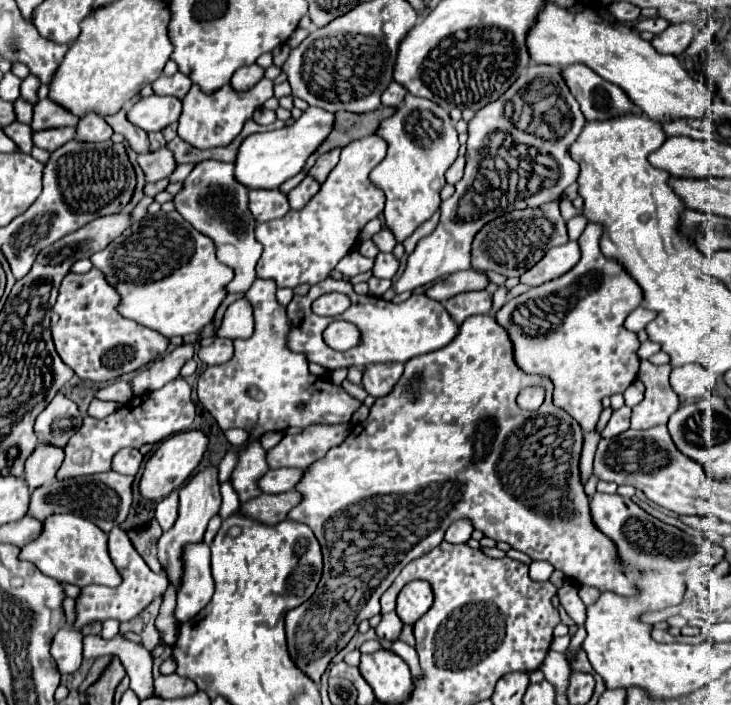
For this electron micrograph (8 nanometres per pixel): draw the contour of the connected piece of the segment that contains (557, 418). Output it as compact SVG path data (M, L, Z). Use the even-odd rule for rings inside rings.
M486 314L470 316L470 320L464 320L456 338L448 346L408 360L404 374L398 380L398 384L394 386L394 390L386 398L378 398L374 402L374 406L370 408L370 416L364 422L360 422L358 426L354 426L350 436L342 444L330 448L330 452L326 452L326 456L322 460L316 460L314 464L310 464L310 468L306 470L306 476L302 476L302 480L298 482L296 492L302 492L302 504L292 508L288 518L308 524L312 528L314 536L318 538L318 542L322 546L324 574L322 574L322 580L320 580L314 596L286 614L288 650L290 650L290 656L296 662L296 666L300 670L304 670L318 684L320 676L324 674L324 670L328 668L328 664L336 656L336 652L342 650L350 642L350 638L356 634L358 624L364 618L372 618L374 614L380 612L378 600L386 592L386 588L394 582L394 578L402 572L402 568L408 562L412 562L414 558L420 558L420 556L428 554L432 548L436 548L444 540L446 528L456 520L470 520L474 530L480 530L494 540L508 542L514 550L528 554L532 560L548 560L556 570L564 572L564 576L568 580L572 580L576 586L592 586L592 588L598 588L600 592L610 590L620 596L638 596L638 586L630 580L628 572L624 572L622 560L618 560L618 550L614 548L614 542L606 534L598 532L598 528L590 516L590 500L584 492L584 482L580 478L580 466L578 466L580 452L582 452L582 428L568 412L564 412L552 404L552 382L548 378L524 374L516 366L516 362L512 358L512 344L508 340L508 334L506 334L506 330L502 330L502 326L496 324L494 318L490 318ZM528 386L542 386L546 390L544 404L534 412L522 410L516 402L520 390L524 390Z

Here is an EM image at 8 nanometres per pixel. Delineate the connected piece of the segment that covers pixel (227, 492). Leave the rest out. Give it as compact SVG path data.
M226 480L222 484L222 506L220 506L220 516L222 518L228 518L232 516L234 512L240 510L240 498L238 498L238 492L232 488L232 482Z

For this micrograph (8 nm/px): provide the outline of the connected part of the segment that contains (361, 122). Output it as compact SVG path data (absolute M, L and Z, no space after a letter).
M378 108L374 112L366 112L366 114L352 114L352 112L338 112L334 114L334 128L330 132L330 136L322 142L322 146L318 146L318 150L306 160L304 172L308 172L316 158L322 156L324 152L336 148L336 146L346 146L352 140L364 138L374 134L374 130L378 128L378 122L382 122L384 118L392 116L396 112L396 108Z

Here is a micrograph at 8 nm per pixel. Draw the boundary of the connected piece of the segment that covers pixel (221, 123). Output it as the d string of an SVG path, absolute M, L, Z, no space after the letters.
M262 78L254 88L246 92L236 92L230 86L218 88L218 92L202 92L196 84L192 84L190 92L182 100L182 114L178 120L178 136L186 140L188 144L196 148L216 148L216 146L226 146L230 140L234 140L244 122L252 118L254 110L258 110L268 98L274 96L274 82L268 78Z

